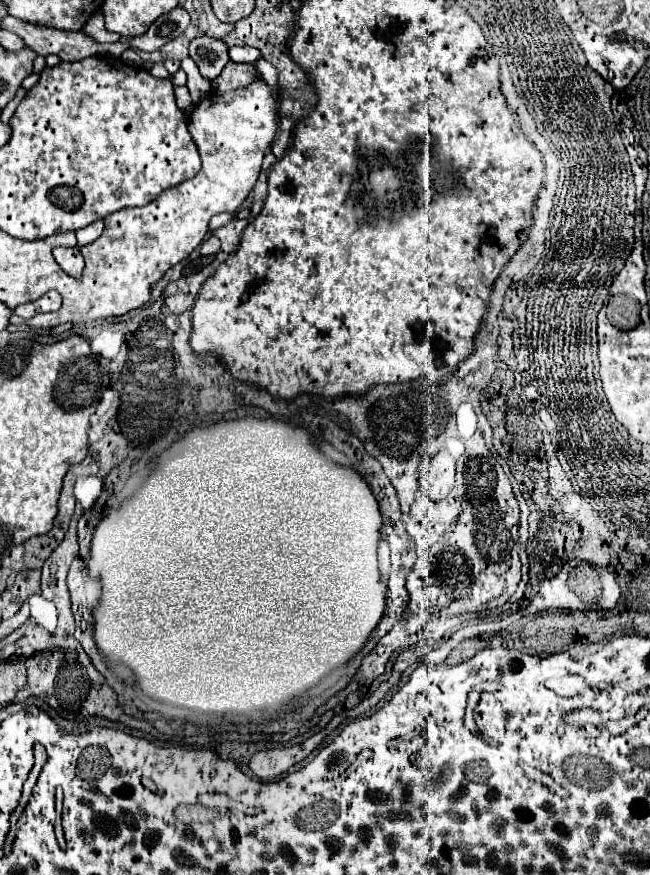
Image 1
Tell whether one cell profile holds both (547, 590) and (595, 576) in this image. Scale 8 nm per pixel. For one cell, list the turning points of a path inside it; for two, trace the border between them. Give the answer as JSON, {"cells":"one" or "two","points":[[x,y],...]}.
{"cells":"one","points":[[584,605]]}

